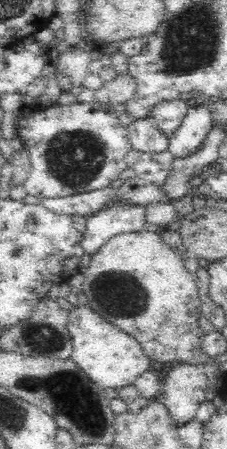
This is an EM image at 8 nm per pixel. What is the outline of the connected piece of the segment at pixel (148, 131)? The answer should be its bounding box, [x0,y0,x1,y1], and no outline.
[127,116,169,153]

